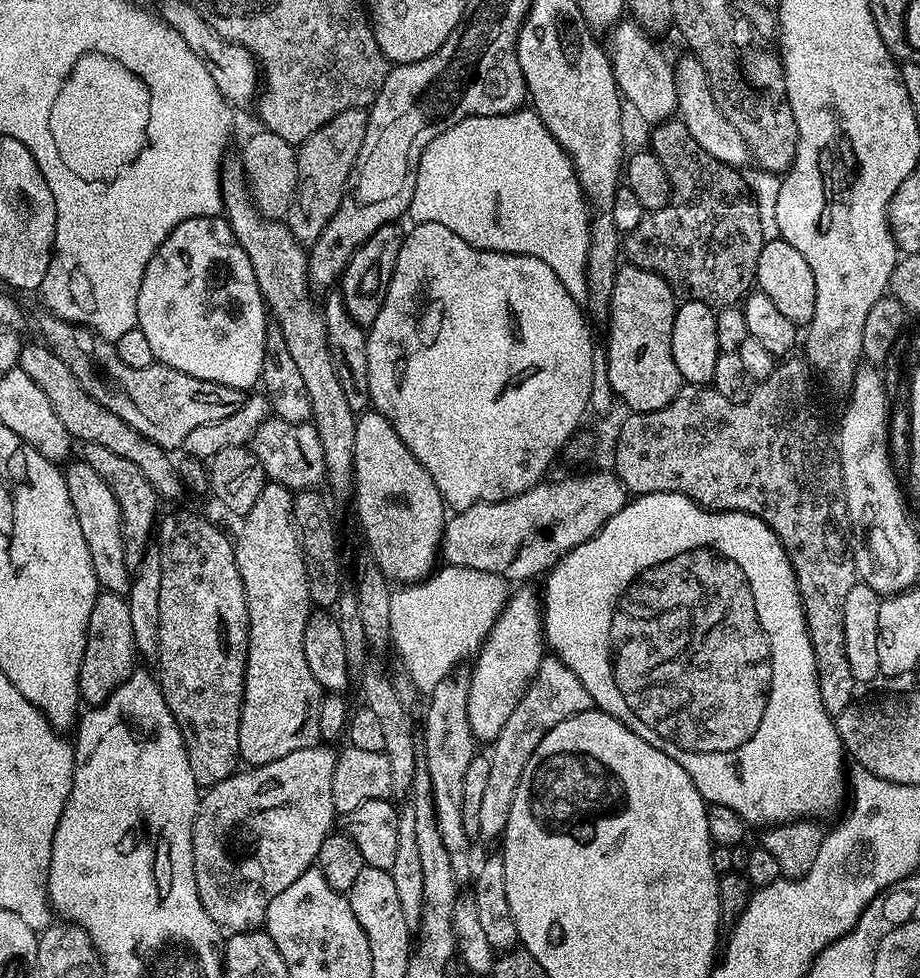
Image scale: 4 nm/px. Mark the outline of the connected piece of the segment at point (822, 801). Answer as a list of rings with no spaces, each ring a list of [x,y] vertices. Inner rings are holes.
[[[651,492],[645,496],[637,495],[635,498],[629,499],[624,508],[618,510],[618,514],[614,514],[614,518],[610,518],[603,524],[590,539],[582,542],[566,555],[561,556],[560,561],[548,569],[543,580],[542,619],[544,621],[544,638],[547,647],[551,651],[552,648],[556,651],[553,652],[555,659],[561,660],[566,667],[574,670],[574,674],[580,679],[582,686],[586,686],[593,705],[599,711],[609,712],[612,716],[617,716],[630,730],[634,730],[634,734],[638,734],[638,738],[646,738],[646,742],[650,742],[650,746],[662,750],[662,754],[666,754],[670,758],[674,758],[674,762],[678,762],[678,766],[682,766],[682,770],[686,770],[686,774],[690,774],[694,786],[700,791],[702,798],[708,804],[730,806],[730,810],[734,810],[734,814],[741,816],[745,825],[748,826],[752,826],[752,824],[771,826],[774,824],[787,824],[790,820],[801,818],[821,818],[820,816],[830,815],[839,806],[840,799],[842,799],[842,804],[846,796],[846,768],[844,772],[846,751],[839,730],[836,728],[835,719],[829,716],[828,711],[822,706],[822,694],[818,690],[812,639],[808,636],[808,627],[804,621],[804,607],[800,601],[800,591],[796,585],[796,571],[793,570],[792,564],[788,560],[788,551],[782,546],[782,542],[776,537],[772,528],[766,526],[766,522],[762,522],[762,518],[751,516],[745,512],[711,512],[710,509],[695,504],[693,500],[677,492]]]

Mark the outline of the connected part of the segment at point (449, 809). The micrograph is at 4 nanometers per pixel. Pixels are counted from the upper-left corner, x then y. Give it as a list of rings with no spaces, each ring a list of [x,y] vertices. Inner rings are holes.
[[[467,671],[455,672],[444,676],[427,693],[428,709],[424,712],[424,736],[422,732],[422,758],[430,774],[430,790],[434,802],[434,816],[438,818],[438,830],[442,833],[442,843],[446,854],[450,854],[450,866],[454,866],[457,877],[464,875],[473,867],[473,837],[466,834],[462,822],[462,794],[466,791],[466,770],[478,754],[478,741],[470,730],[470,718],[466,714],[468,701]],[[472,864],[472,865],[471,865]]]

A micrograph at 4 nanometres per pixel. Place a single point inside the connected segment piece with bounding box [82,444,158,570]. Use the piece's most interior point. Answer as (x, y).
(136, 499)

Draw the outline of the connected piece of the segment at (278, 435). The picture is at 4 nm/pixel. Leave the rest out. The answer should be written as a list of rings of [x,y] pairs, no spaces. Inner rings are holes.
[[[269,418],[258,426],[250,441],[252,453],[262,462],[262,470],[269,481],[284,484],[290,490],[316,490],[325,483],[326,462],[322,442],[311,422],[291,424],[285,420]]]

